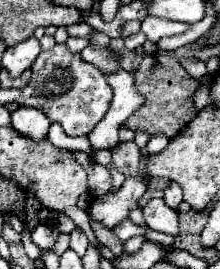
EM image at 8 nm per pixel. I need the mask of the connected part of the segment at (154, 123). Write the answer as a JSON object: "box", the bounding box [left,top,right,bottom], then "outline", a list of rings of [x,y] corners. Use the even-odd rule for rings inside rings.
{"box":[125,53,199,139],"outline":[[[155,53],[147,55],[145,61],[141,61],[137,73],[135,73],[135,85],[137,89],[145,95],[147,103],[125,123],[125,127],[133,131],[149,131],[151,135],[155,133],[165,133],[169,139],[173,139],[195,115],[193,109],[193,93],[197,91],[195,87],[199,81],[187,75],[187,71],[179,65],[177,57],[173,53]]]}

